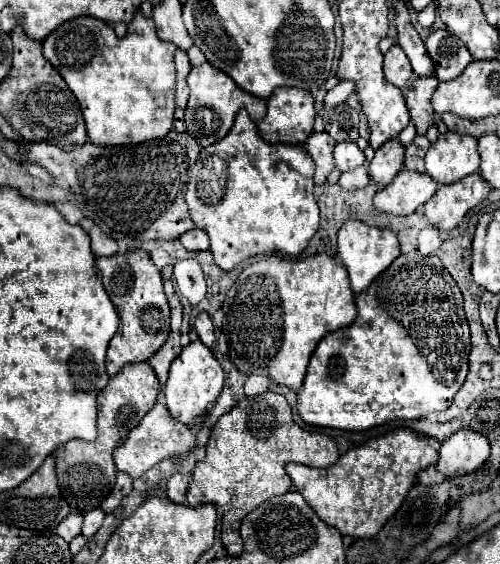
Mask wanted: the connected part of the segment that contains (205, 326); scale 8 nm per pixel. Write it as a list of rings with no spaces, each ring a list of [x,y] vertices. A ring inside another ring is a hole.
[[[199,313],[197,321],[195,321],[195,331],[197,331],[201,343],[211,349],[213,343],[215,343],[215,337],[213,337],[213,323],[211,323],[207,313]]]

